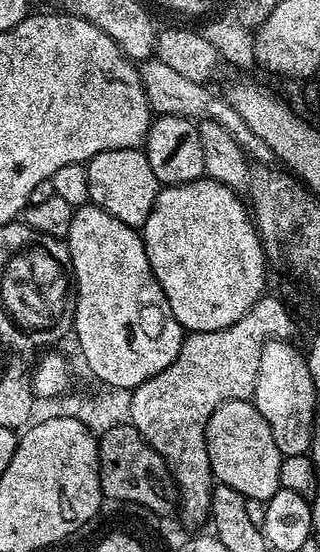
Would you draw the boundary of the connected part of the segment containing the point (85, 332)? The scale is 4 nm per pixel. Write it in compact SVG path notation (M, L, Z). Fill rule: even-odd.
M87 204L75 209L72 228L64 239L70 248L70 259L74 269L74 291L78 293L74 301L73 337L78 337L82 358L86 366L106 386L129 392L144 380L152 380L156 372L164 372L180 356L184 331L172 316L172 308L148 264L148 252L142 243L141 233L128 224L120 224L116 216L104 212L98 206Z

